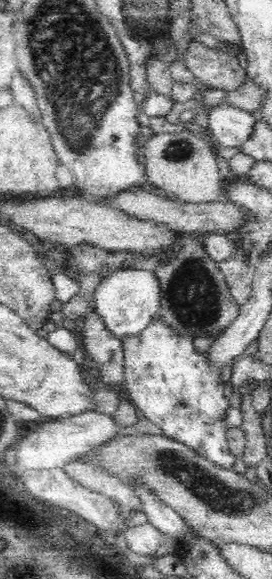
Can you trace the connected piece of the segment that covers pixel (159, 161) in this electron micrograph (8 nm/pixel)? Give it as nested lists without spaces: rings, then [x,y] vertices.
[[[190,130],[151,134],[145,139],[142,159],[145,164],[147,185],[161,191],[168,198],[176,198],[193,204],[222,201],[224,181],[220,178],[216,154]]]

